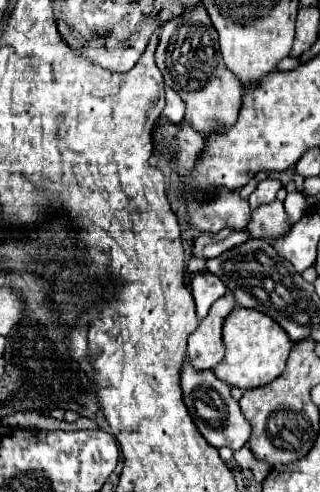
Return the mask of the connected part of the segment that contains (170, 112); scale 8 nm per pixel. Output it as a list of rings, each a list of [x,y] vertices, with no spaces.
[[[165,87],[165,91],[167,91],[167,103],[165,103],[163,115],[165,115],[167,119],[175,121],[175,123],[177,123],[177,121],[181,123],[183,111],[185,111],[185,103],[183,103],[183,99],[181,99],[171,87]]]

